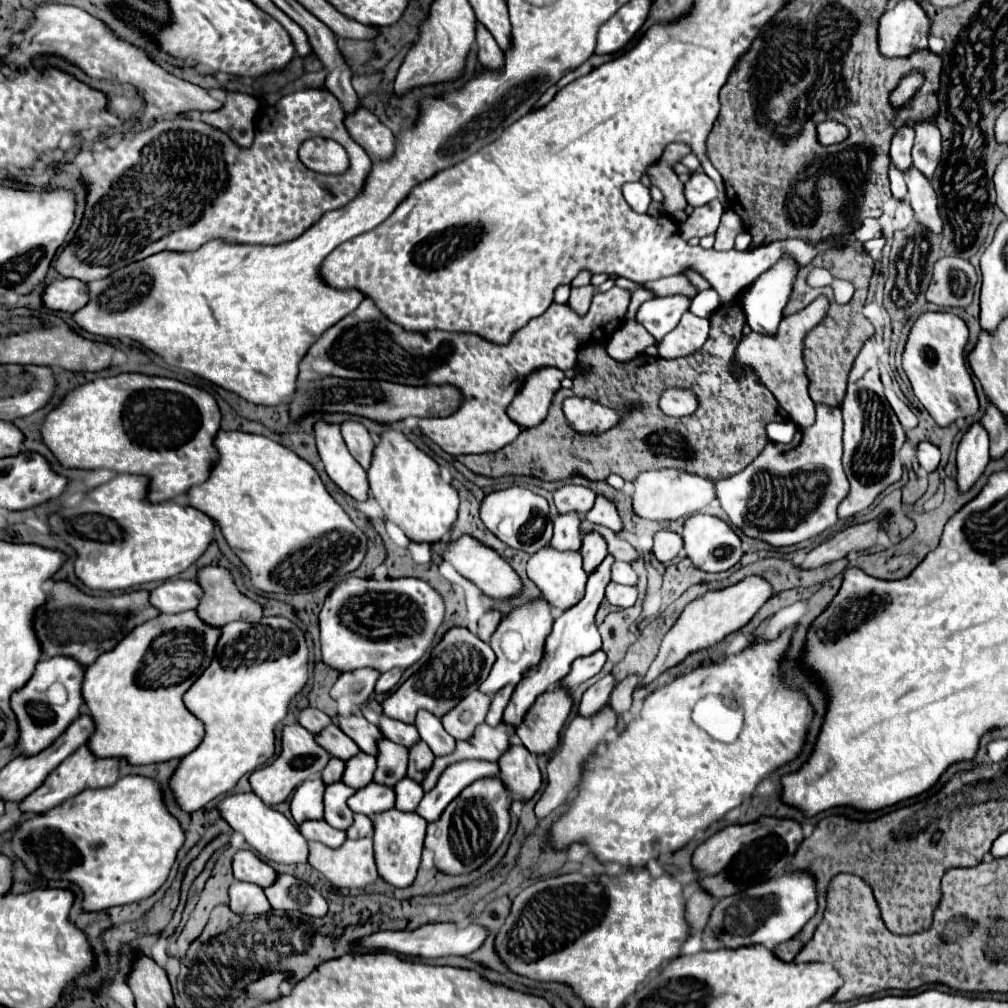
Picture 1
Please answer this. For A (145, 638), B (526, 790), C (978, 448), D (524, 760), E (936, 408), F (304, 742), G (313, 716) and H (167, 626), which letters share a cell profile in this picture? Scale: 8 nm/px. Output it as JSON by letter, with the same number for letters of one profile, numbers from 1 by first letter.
{"A":1,"B":2,"C":3,"D":2,"E":4,"F":5,"G":6,"H":1}

